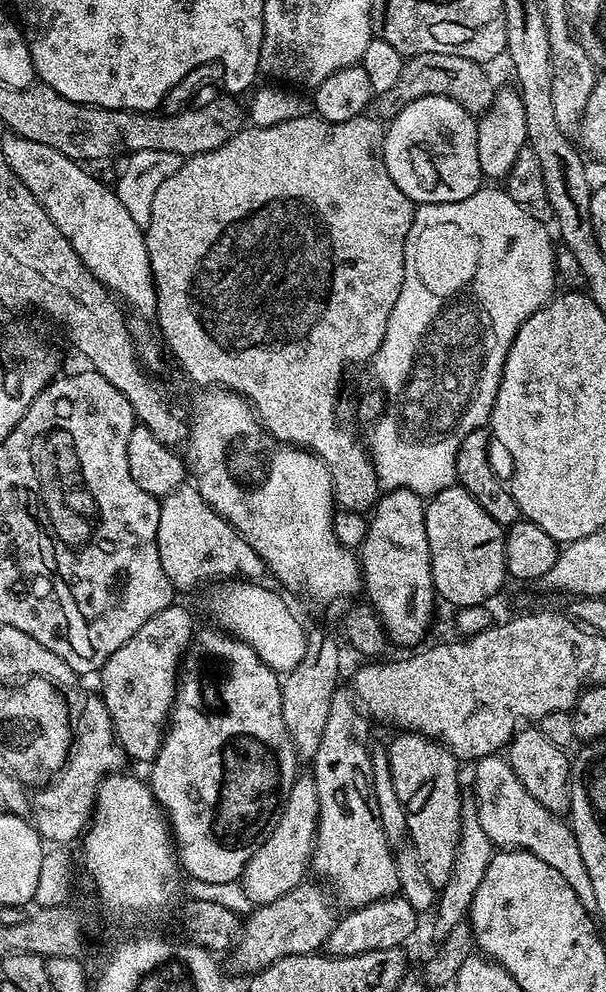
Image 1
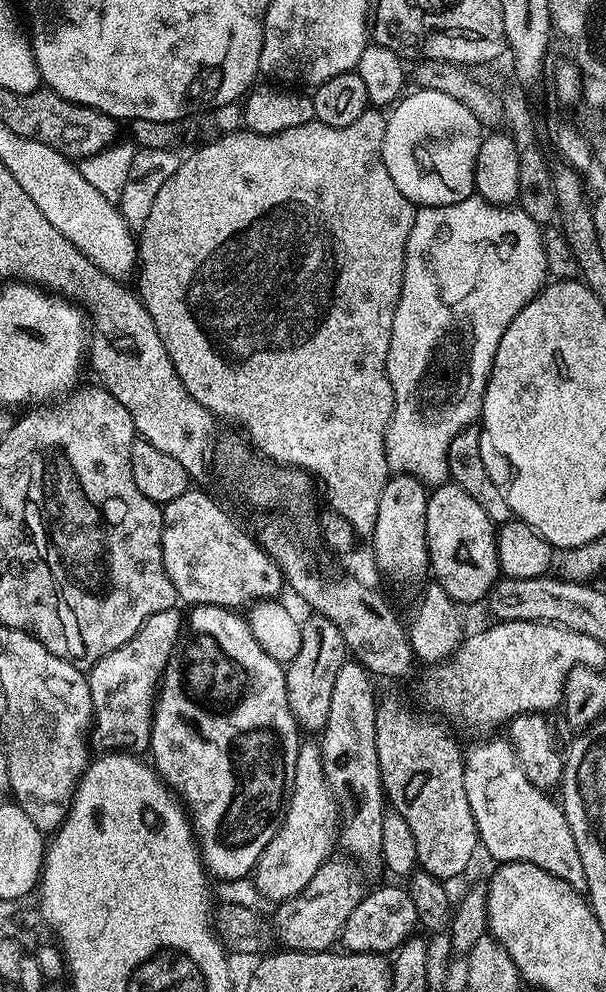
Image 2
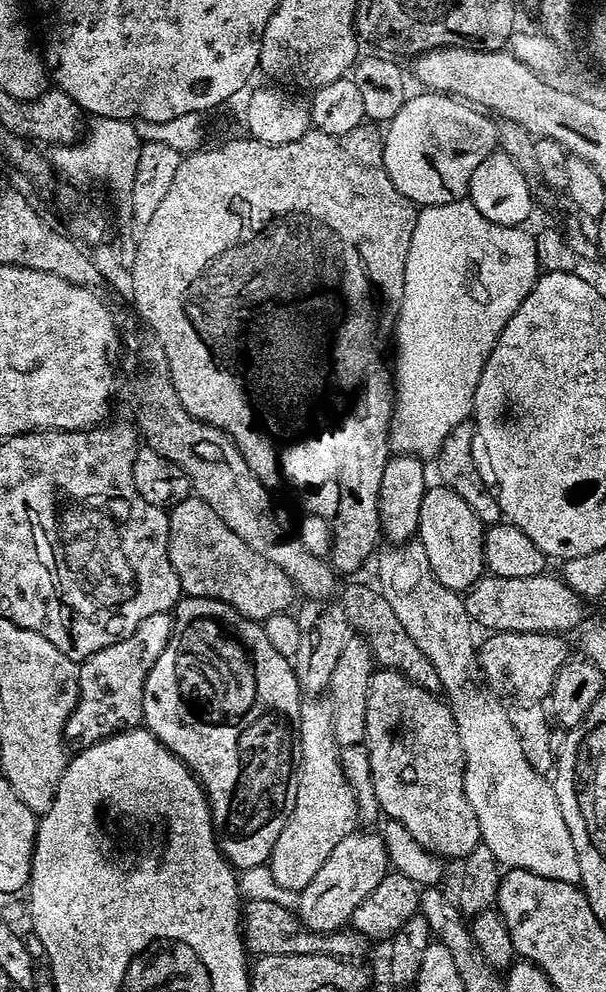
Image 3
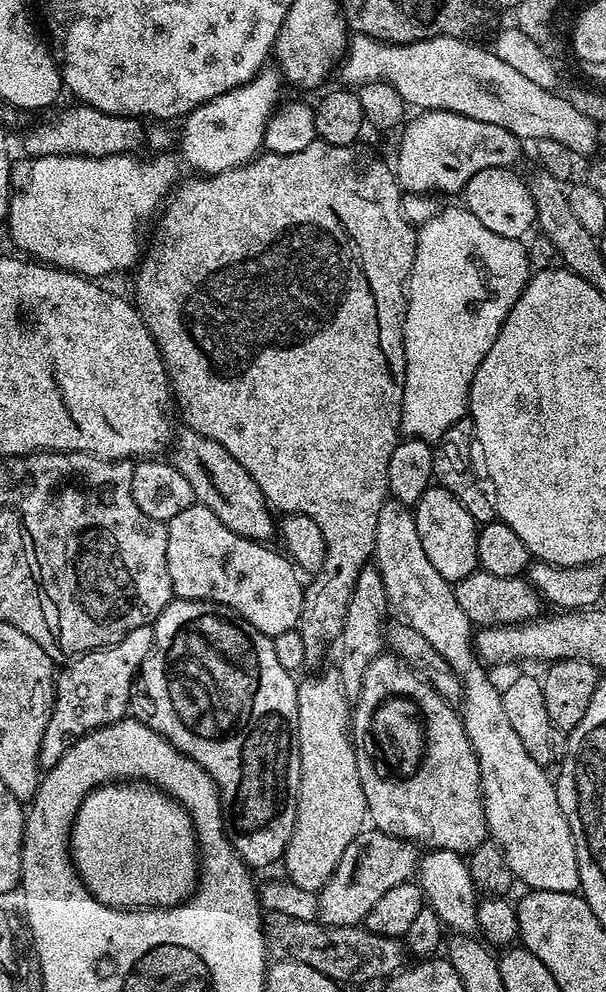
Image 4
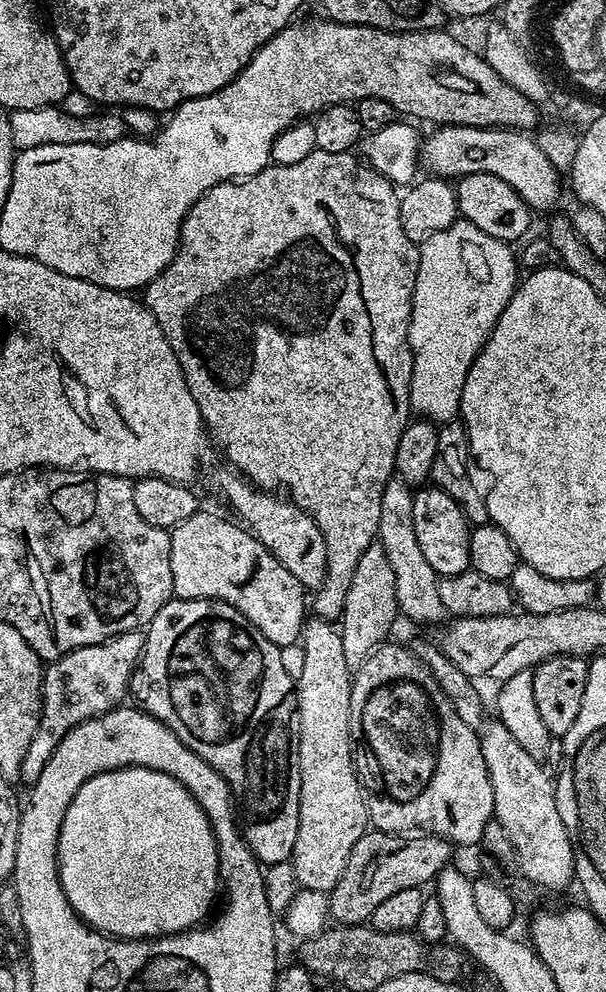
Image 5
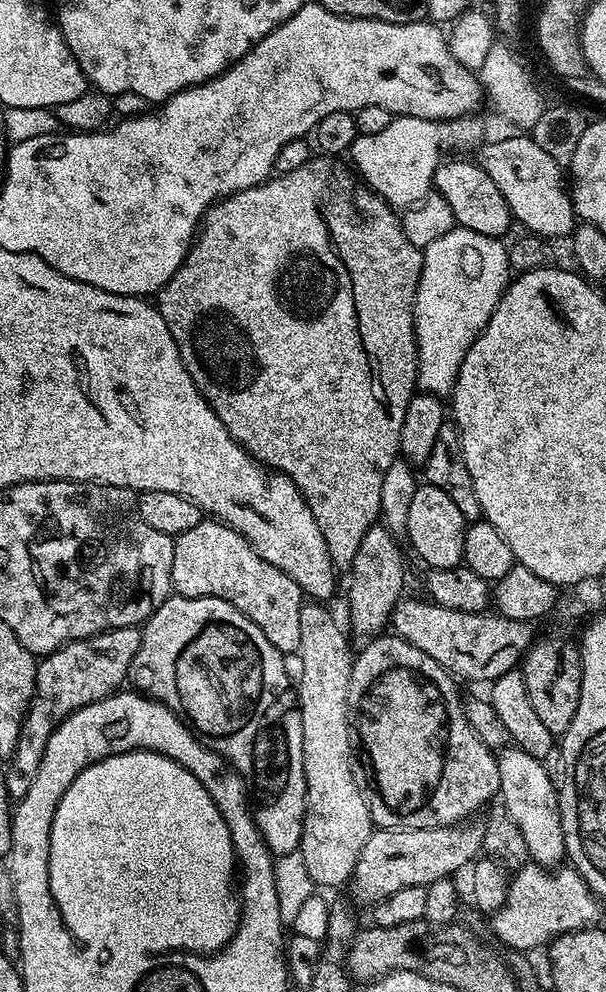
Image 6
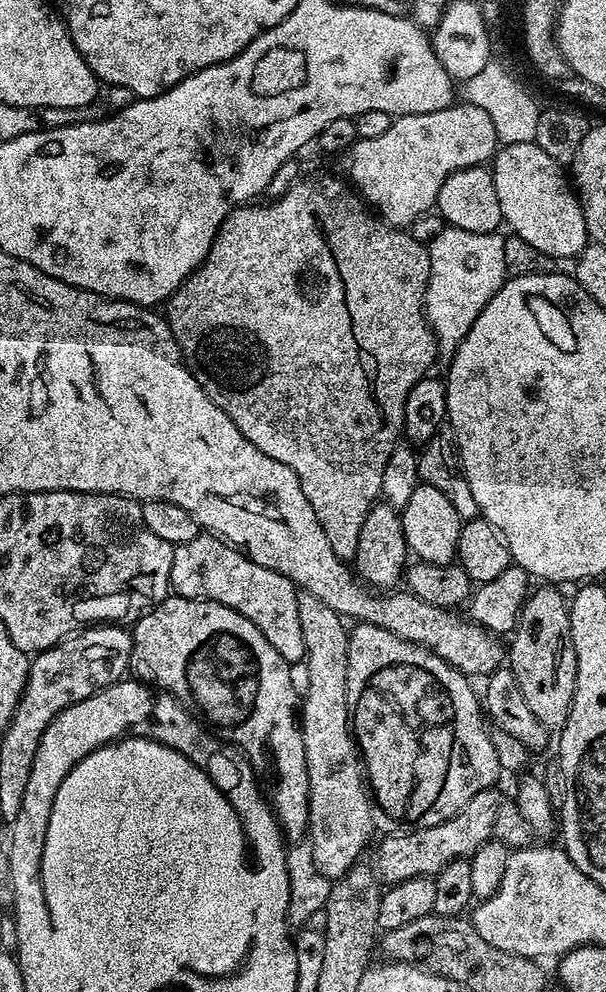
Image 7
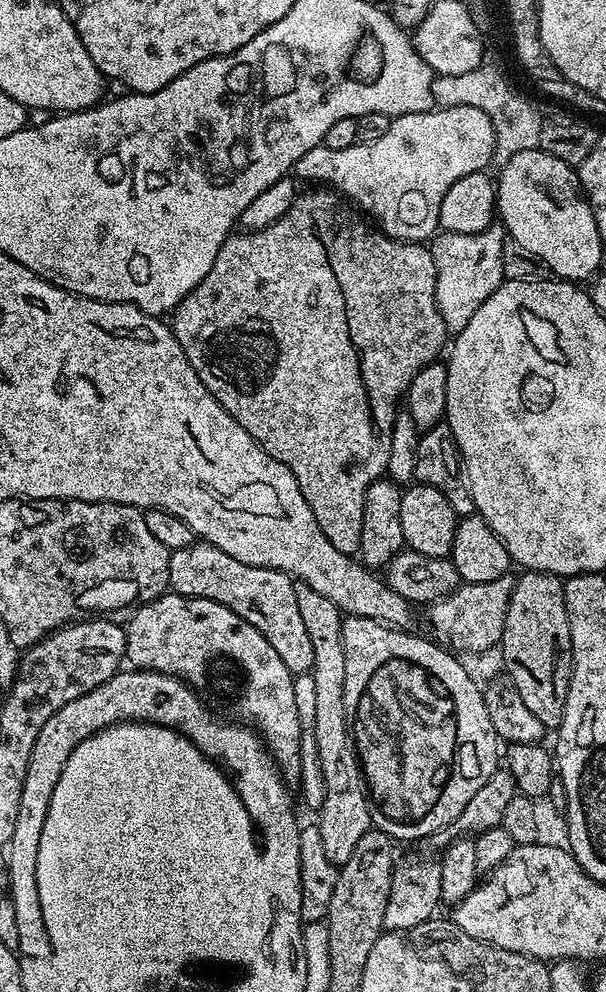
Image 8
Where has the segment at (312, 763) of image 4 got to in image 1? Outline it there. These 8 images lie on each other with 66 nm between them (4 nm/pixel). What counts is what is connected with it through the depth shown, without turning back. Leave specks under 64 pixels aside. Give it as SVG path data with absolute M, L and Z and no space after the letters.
M311 774L297 775L296 781L290 786L288 803L280 813L280 821L274 830L254 850L250 862L246 862L244 873L239 883L244 888L246 897L253 906L269 904L282 894L290 894L298 885L305 883L312 863L312 847L316 845L316 823L318 822L318 786Z

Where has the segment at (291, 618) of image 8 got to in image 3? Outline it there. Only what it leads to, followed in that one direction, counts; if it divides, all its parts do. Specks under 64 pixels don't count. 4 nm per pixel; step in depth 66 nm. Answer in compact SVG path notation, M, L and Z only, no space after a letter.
M195 494L173 504L168 512L168 557L178 574L181 593L221 600L257 622L267 622L272 616L287 613L293 607L294 589L289 576L274 566L274 562L250 550L250 546L246 546L246 542L242 542L242 538L238 538L238 534L234 534L234 530L230 530L230 526L226 526L226 522L222 522L222 518L218 518L218 514Z

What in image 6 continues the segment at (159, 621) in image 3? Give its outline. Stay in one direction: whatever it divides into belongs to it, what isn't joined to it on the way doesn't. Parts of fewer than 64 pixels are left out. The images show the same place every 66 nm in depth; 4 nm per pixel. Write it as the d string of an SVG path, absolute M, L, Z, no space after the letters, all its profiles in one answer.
M116 628L113 632L100 632L85 640L72 640L56 652L49 652L36 665L36 689L24 722L20 726L20 737L10 757L12 769L3 773L9 801L15 802L26 798L34 774L38 774L38 762L42 762L42 750L50 734L64 721L71 712L92 702L112 695L121 687L123 680L129 679L132 659L138 654L141 629Z

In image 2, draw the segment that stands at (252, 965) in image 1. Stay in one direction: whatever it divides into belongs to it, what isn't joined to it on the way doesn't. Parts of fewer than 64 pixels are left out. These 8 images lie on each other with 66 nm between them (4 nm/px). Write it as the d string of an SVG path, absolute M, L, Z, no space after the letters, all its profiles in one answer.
M352 858L336 859L325 860L318 874L310 878L310 882L298 896L275 905L276 917L271 917L270 923L275 939L279 943L281 940L285 949L297 952L329 951L339 941L340 932L346 926L346 918L365 896L366 887L364 888L364 876L360 873L361 865Z

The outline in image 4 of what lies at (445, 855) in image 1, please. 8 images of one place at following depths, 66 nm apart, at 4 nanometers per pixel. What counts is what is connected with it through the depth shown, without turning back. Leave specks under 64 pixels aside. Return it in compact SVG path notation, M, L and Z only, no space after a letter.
M381 654L370 662L359 696L350 714L356 765L366 794L368 816L377 829L402 840L411 840L425 849L470 854L489 839L480 793L480 767L464 729L461 713L447 704L405 660L395 654Z

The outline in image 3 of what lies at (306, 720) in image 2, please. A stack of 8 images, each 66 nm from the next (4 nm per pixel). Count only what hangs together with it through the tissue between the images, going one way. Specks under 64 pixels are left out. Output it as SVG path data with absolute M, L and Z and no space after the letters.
M305 599L303 603L304 605L300 609L297 607L294 612L300 635L294 667L301 693L316 698L327 693L330 674L334 674L334 665L338 663L338 657L342 655L342 646L346 646L350 635L350 625L344 613L344 605L339 602Z

